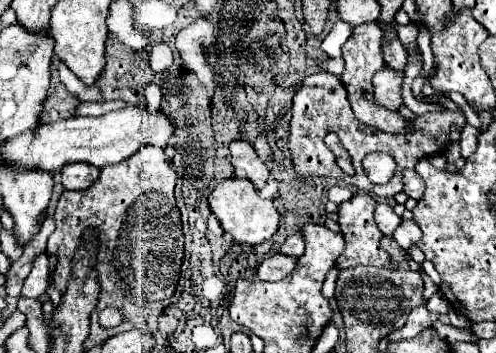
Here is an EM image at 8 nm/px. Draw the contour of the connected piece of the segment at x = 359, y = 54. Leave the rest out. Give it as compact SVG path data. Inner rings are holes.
M368 22L368 24L360 24L352 30L352 36L346 40L346 44L342 46L342 58L346 60L344 72L342 72L342 82L348 90L348 102L350 108L354 110L356 118L368 126L374 126L382 132L394 132L394 134L406 134L406 122L400 114L394 114L390 110L386 110L384 106L374 104L372 100L372 76L376 70L384 68L384 60L382 60L382 52L380 52L380 44L382 44L382 28L378 22Z

